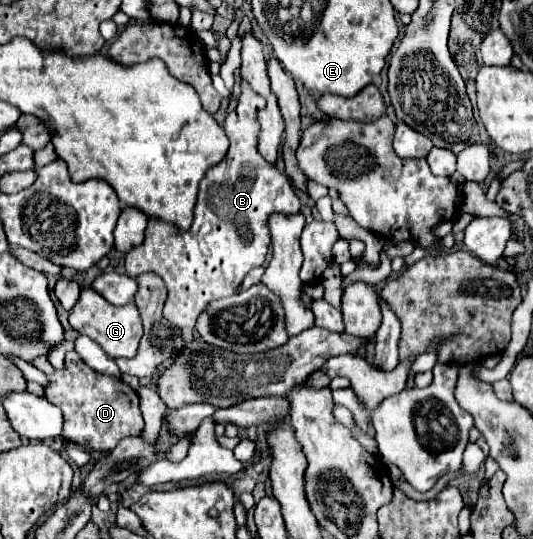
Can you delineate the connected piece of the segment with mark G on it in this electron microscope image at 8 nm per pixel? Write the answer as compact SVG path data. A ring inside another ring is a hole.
M84 288L80 292L80 298L78 298L74 310L70 310L68 322L78 334L92 338L110 358L118 358L118 356L132 358L138 352L138 344L142 338L142 320L140 320L138 306L134 306L134 302L124 304L124 306L114 306L114 304L106 302L92 288Z

